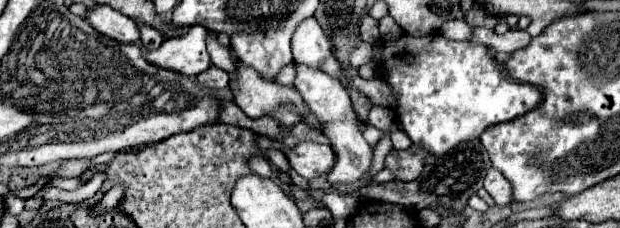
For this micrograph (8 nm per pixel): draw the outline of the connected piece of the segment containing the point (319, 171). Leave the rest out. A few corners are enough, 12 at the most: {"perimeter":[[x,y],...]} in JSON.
{"perimeter":[[279,145],[291,167],[307,181],[335,163],[329,145]]}

